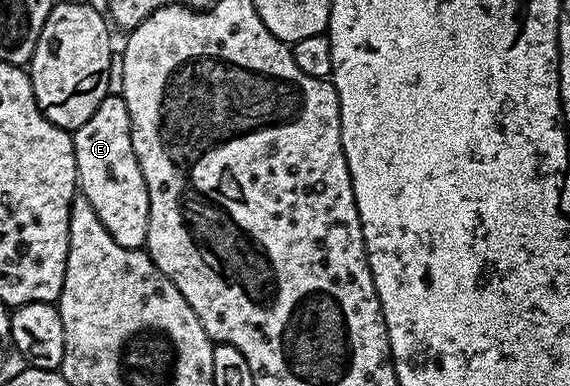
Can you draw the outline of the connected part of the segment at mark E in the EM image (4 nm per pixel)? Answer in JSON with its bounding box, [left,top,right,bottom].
[72,95,150,249]

